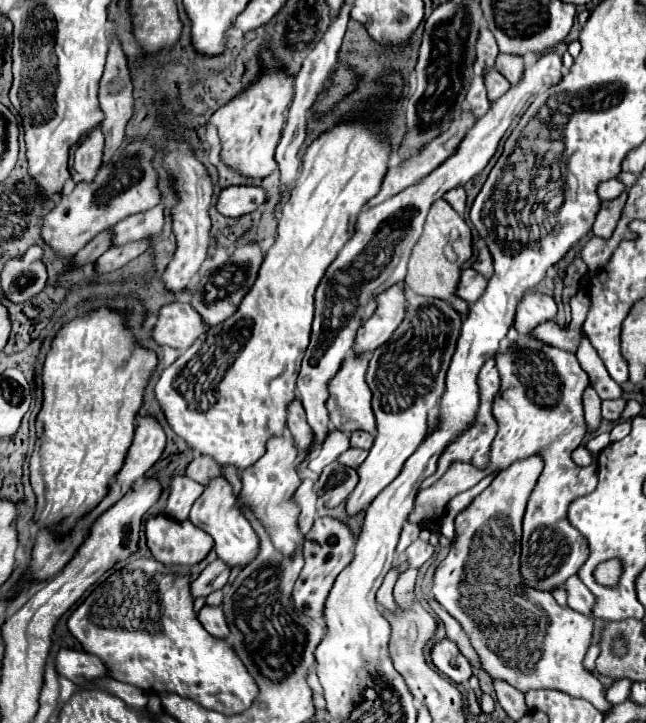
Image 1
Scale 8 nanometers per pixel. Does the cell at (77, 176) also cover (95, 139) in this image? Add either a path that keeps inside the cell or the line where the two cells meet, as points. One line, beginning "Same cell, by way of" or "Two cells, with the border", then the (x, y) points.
Same cell, by way of (80, 177)

